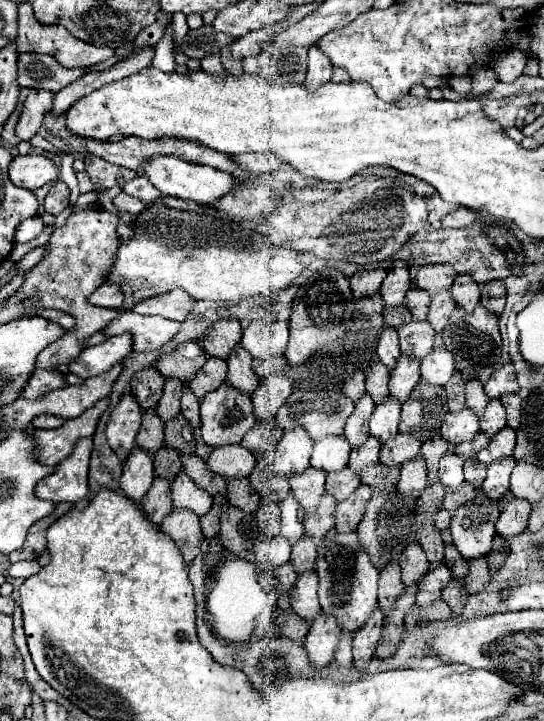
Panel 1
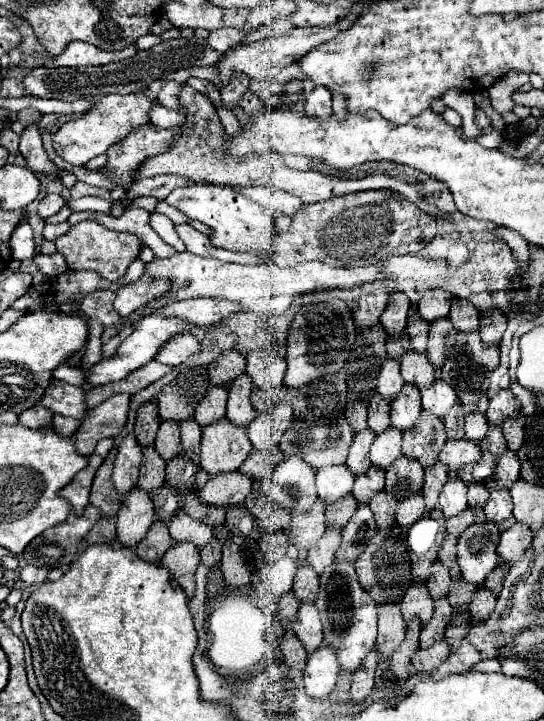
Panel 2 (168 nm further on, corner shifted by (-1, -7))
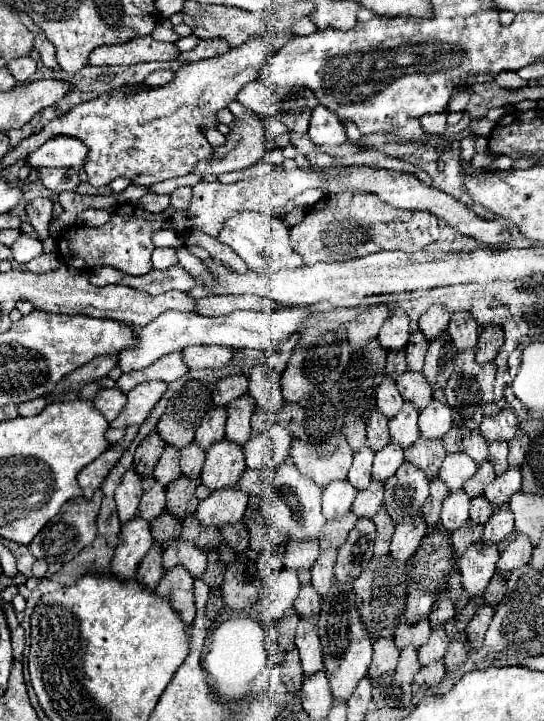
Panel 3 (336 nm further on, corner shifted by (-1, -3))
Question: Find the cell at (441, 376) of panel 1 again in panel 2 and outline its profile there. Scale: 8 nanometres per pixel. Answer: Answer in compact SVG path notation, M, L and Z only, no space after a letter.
M437 378L437 380L433 380L433 384L421 388L421 396L423 396L423 410L429 410L439 418L443 418L447 414L447 410L457 402L453 388L449 388L449 384L441 378Z

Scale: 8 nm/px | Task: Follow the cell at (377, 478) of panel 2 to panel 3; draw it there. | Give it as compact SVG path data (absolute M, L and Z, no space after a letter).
M371 482L369 488L361 490L353 502L353 514L359 518L373 518L379 506L383 504L383 484Z

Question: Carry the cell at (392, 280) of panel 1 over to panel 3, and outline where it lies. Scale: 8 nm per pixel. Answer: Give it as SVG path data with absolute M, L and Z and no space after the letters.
M393 310L391 316L385 320L379 332L379 344L393 352L393 350L403 350L409 340L409 318L401 310Z

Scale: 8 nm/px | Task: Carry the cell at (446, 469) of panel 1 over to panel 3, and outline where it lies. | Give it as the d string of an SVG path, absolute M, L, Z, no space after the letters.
M455 492L449 494L443 502L441 510L441 524L447 532L455 532L457 528L465 526L469 520L469 496L465 492Z

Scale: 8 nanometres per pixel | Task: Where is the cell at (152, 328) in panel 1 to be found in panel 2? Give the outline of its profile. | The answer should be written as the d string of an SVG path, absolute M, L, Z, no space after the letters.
M183 332L179 336L171 336L163 346L161 350L157 352L155 360L161 362L161 364L167 364L167 366L177 366L181 362L187 360L187 356L199 352L199 340L189 334L189 332Z

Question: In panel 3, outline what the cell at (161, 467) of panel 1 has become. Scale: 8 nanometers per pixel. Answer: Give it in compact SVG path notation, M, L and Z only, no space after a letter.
M163 512L157 520L153 520L151 524L151 536L153 540L165 550L169 546L169 542L177 540L181 534L181 522L173 520L169 516L169 512Z

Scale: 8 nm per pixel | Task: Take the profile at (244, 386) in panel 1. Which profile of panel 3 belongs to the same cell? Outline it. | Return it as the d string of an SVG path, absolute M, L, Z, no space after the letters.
M243 396L241 400L235 400L233 404L229 404L227 408L227 428L225 428L225 438L233 440L235 444L245 444L249 440L251 434L251 414L255 410L255 404L251 400L251 396Z

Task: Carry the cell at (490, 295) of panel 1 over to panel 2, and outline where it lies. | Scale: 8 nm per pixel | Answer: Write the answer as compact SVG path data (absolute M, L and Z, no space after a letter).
M489 308L485 312L481 312L481 326L479 326L479 332L481 332L481 340L485 342L485 346L491 346L491 344L499 344L503 332L507 328L507 318L503 314L503 310L499 308Z

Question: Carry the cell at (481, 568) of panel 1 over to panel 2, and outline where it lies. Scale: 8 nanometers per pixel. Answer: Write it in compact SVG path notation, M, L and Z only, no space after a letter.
M479 586L469 602L471 616L475 620L483 620L493 612L493 608L495 608L495 594L491 590L487 590L485 586Z

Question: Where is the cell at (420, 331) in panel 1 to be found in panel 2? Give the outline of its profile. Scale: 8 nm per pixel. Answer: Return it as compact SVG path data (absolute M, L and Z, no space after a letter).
M409 350L399 358L399 362L401 362L401 374L405 382L423 388L425 384L431 384L435 380L435 366L429 364L427 352Z

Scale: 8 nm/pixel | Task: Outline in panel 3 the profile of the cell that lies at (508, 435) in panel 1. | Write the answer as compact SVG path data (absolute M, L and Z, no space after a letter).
M509 468L503 476L497 476L495 482L485 488L485 498L491 502L491 506L503 506L509 504L511 496L521 490L521 472L517 468Z

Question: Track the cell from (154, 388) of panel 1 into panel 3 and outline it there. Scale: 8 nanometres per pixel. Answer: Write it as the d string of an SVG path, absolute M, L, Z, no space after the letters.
M157 432L149 434L135 452L135 460L133 460L135 472L143 478L149 478L161 458L163 450L165 450L165 442L161 440L161 436Z

